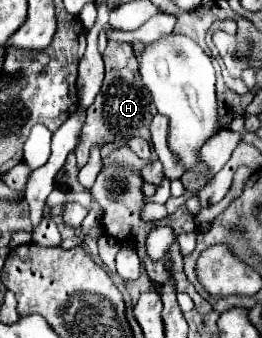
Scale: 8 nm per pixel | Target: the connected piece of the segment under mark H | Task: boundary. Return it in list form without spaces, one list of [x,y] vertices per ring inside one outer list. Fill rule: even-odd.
[[[108,41],[106,51],[102,53],[104,67],[106,67],[106,77],[102,83],[100,93],[96,95],[96,101],[88,107],[88,119],[82,129],[82,139],[80,145],[76,147],[76,157],[78,157],[78,167],[84,167],[88,161],[88,151],[96,143],[114,143],[120,139],[130,139],[130,137],[144,137],[150,139],[148,125],[150,117],[156,115],[154,103],[150,101],[150,93],[142,89],[142,81],[138,77],[138,63],[136,55],[130,47],[130,43],[122,41]]]

